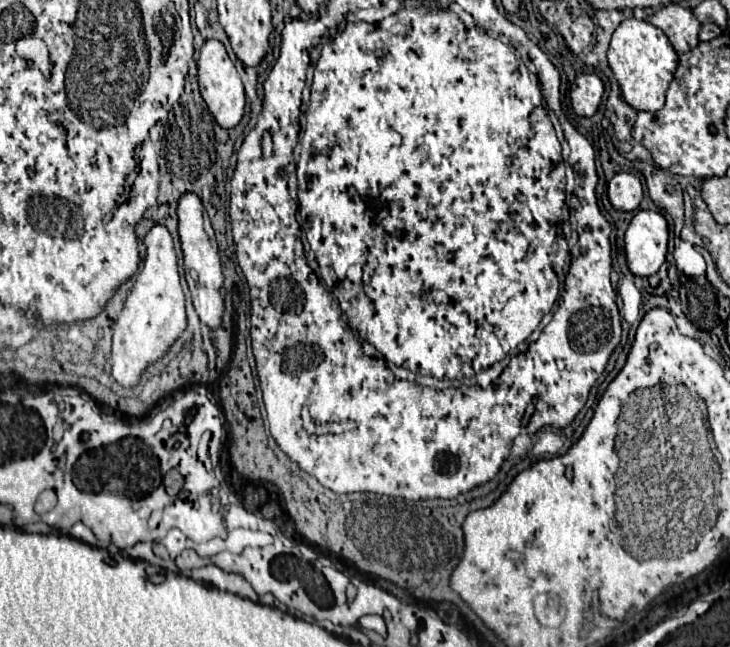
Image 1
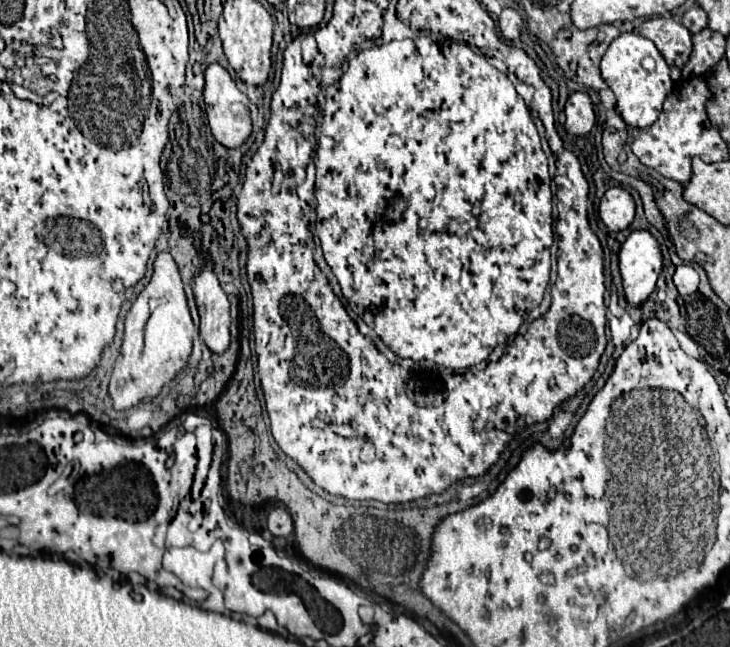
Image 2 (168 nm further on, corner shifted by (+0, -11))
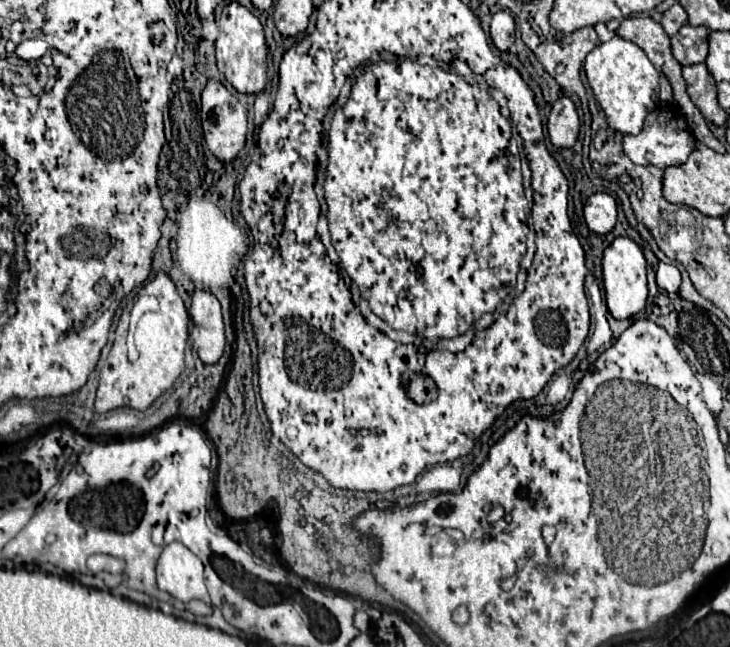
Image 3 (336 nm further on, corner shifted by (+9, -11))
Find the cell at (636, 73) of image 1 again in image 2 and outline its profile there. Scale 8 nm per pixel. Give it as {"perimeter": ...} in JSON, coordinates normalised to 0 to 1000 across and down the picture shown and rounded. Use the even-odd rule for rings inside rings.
{"perimeter":[[[873,48],[851,51],[845,60],[837,63],[834,76],[823,91],[823,119],[840,138],[845,150],[845,172],[851,175],[853,187],[867,199],[884,199],[903,181],[911,150],[922,141],[922,125],[916,119],[916,100],[903,85],[900,73],[878,57]],[[884,91],[895,91],[897,104],[881,104]]]}

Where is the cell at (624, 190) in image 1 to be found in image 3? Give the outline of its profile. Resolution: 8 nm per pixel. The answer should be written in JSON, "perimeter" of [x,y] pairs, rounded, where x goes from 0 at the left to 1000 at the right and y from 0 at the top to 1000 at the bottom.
{"perimeter":[[[814,298],[800,314],[800,338],[803,338],[808,357],[814,357],[819,363],[830,363],[841,354],[844,332],[847,332],[844,311],[833,298]]]}

